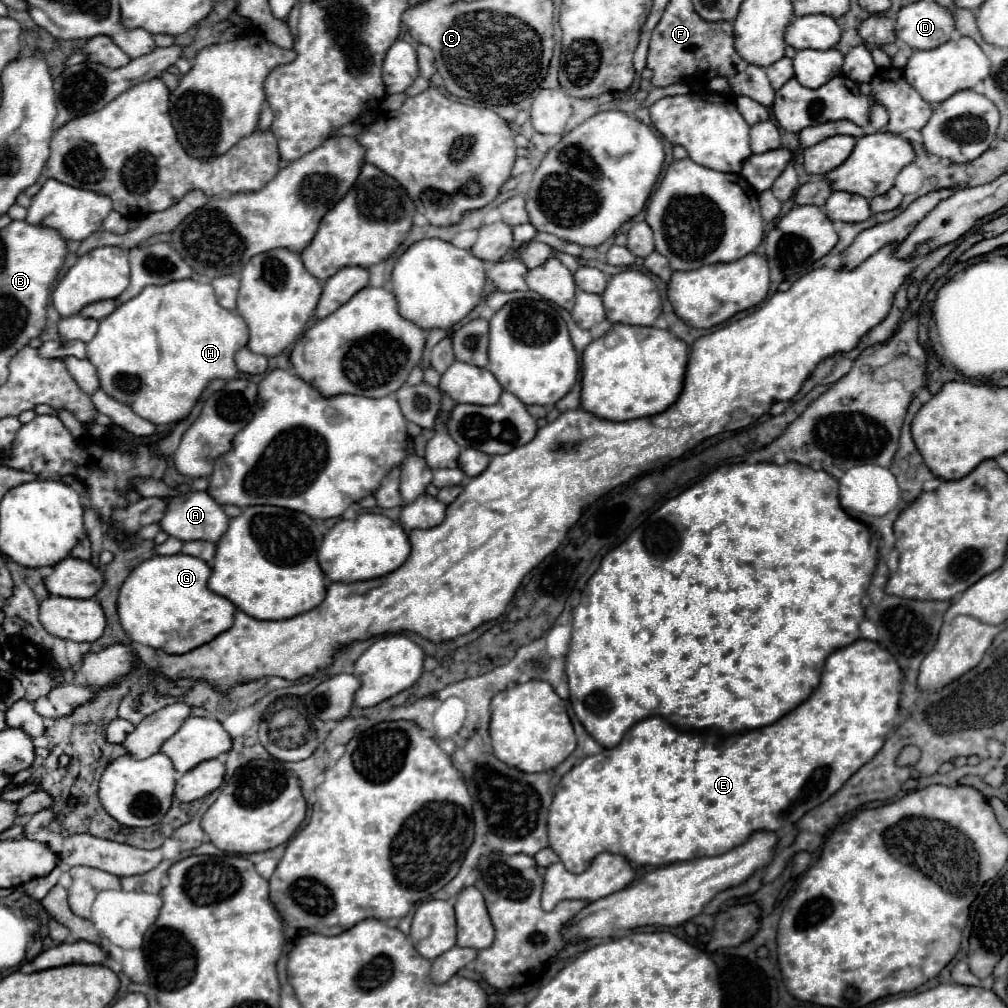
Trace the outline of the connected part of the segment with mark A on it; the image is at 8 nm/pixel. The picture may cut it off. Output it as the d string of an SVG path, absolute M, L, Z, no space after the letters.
M191 492L171 498L161 520L163 532L179 538L181 542L217 542L225 534L227 526L229 518L209 492Z

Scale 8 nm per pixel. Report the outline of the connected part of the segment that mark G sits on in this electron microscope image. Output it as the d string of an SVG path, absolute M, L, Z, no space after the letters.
M187 554L143 560L127 576L117 598L119 620L127 636L137 644L161 648L167 654L185 654L225 632L233 624L235 604L207 588L209 576L211 568Z

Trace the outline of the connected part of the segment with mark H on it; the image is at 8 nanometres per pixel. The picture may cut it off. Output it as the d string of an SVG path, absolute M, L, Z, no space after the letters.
M177 280L177 282L167 282L163 286L147 286L139 296L127 300L125 304L121 304L113 314L109 314L107 318L103 318L99 322L99 332L95 334L95 338L87 344L87 358L89 362L97 368L97 376L99 376L99 382L101 382L101 388L115 400L131 406L135 410L135 414L139 414L141 418L153 422L153 424L173 424L173 422L179 422L183 420L191 408L195 406L197 398L201 396L201 392L207 388L207 384L211 380L231 380L237 376L237 366L235 366L235 352L239 352L245 344L247 344L247 338L249 338L249 332L247 332L247 324L243 322L243 318L231 310L225 310L217 304L217 298L215 298L215 292L213 292L213 286L207 284L207 282L195 282L195 280Z

